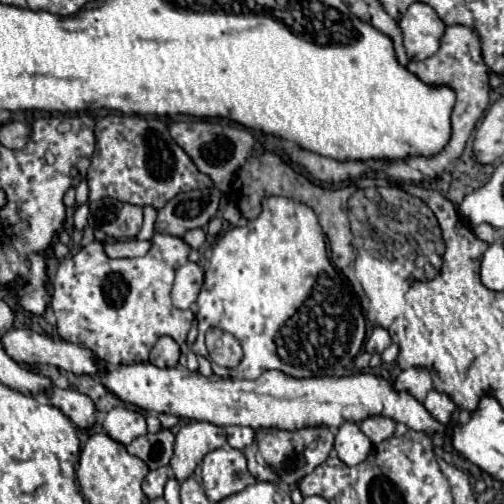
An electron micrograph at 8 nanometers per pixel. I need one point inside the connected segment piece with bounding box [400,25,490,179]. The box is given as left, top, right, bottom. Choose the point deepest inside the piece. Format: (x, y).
(458, 65)

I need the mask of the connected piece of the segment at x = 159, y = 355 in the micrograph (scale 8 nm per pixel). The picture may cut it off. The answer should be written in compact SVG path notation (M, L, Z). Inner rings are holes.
M160 337L150 351L150 363L158 367L176 367L178 357L180 357L180 349L172 337Z

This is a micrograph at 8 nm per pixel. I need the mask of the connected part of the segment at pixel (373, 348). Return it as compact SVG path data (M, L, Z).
M376 327L376 329L372 331L372 335L366 339L364 349L366 349L370 355L372 355L372 353L382 353L390 343L392 343L392 341L390 341L388 331L382 329L382 327Z

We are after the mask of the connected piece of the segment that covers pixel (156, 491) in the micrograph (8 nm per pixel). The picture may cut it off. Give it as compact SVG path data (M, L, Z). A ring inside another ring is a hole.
M160 467L160 469L152 469L144 483L142 483L142 491L148 499L156 499L156 497L162 497L164 495L164 487L166 487L166 481L168 481L168 471L166 467Z

